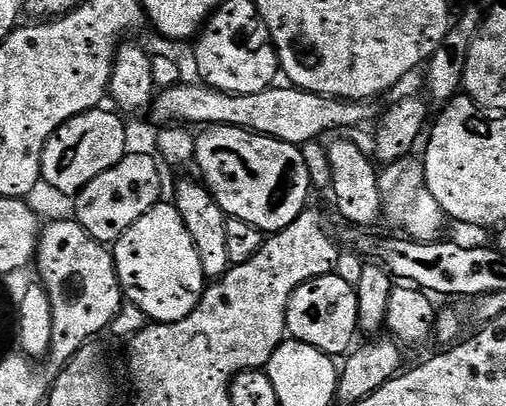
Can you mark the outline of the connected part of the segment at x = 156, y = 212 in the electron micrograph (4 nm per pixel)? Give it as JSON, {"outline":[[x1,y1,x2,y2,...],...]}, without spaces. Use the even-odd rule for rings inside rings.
{"outline":[[160,202,137,218,113,245,115,269,126,303,141,306,148,321,172,324,183,320,203,297,201,258,174,203]]}

